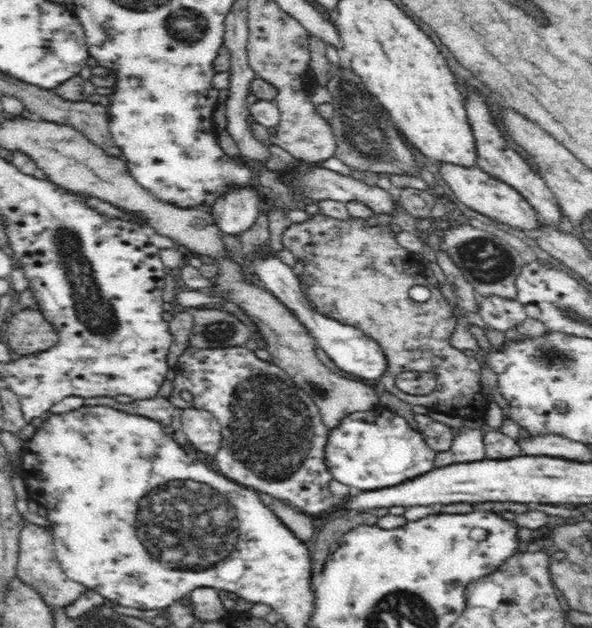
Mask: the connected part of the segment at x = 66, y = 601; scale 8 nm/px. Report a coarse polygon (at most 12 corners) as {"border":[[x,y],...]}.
{"border":[[43,526],[19,532],[17,578],[51,608],[87,590],[61,572]]}

